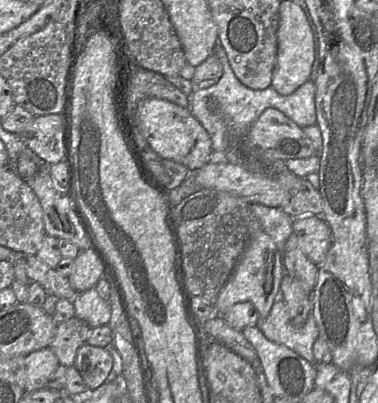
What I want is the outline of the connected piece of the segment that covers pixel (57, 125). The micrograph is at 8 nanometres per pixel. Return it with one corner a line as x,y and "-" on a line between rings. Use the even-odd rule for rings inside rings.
59,114
35,116
30,126
18,137
48,165
63,160
65,125

